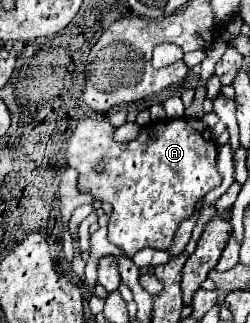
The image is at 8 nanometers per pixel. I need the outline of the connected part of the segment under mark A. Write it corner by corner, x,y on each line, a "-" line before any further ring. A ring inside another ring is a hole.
84,118
78,122
72,136
66,140
66,162
78,170
78,188
90,192
100,202
110,202
114,206
107,230
108,240
116,244
126,256
134,256
142,248
168,250
172,246
176,228
180,220
194,212
196,202
222,184
222,176
216,170
216,144
210,128
198,118
176,118
160,124
142,126
140,134
128,144
114,140
116,128
106,118

